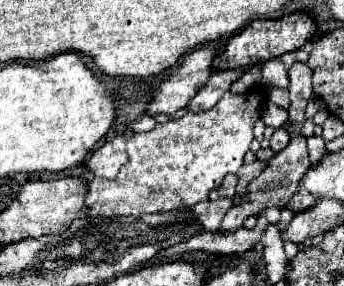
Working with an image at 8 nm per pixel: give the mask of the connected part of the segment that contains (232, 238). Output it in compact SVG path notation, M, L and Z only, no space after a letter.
M259 217L257 225L253 229L237 229L235 233L211 233L211 231L199 231L195 233L193 237L177 243L175 247L169 247L165 251L161 251L153 261L165 261L167 257L171 255L179 255L179 253L185 253L185 251L207 251L207 253L225 253L225 255L231 255L231 253L245 253L249 251L261 237L261 233L265 231L269 223L265 221L265 217Z

